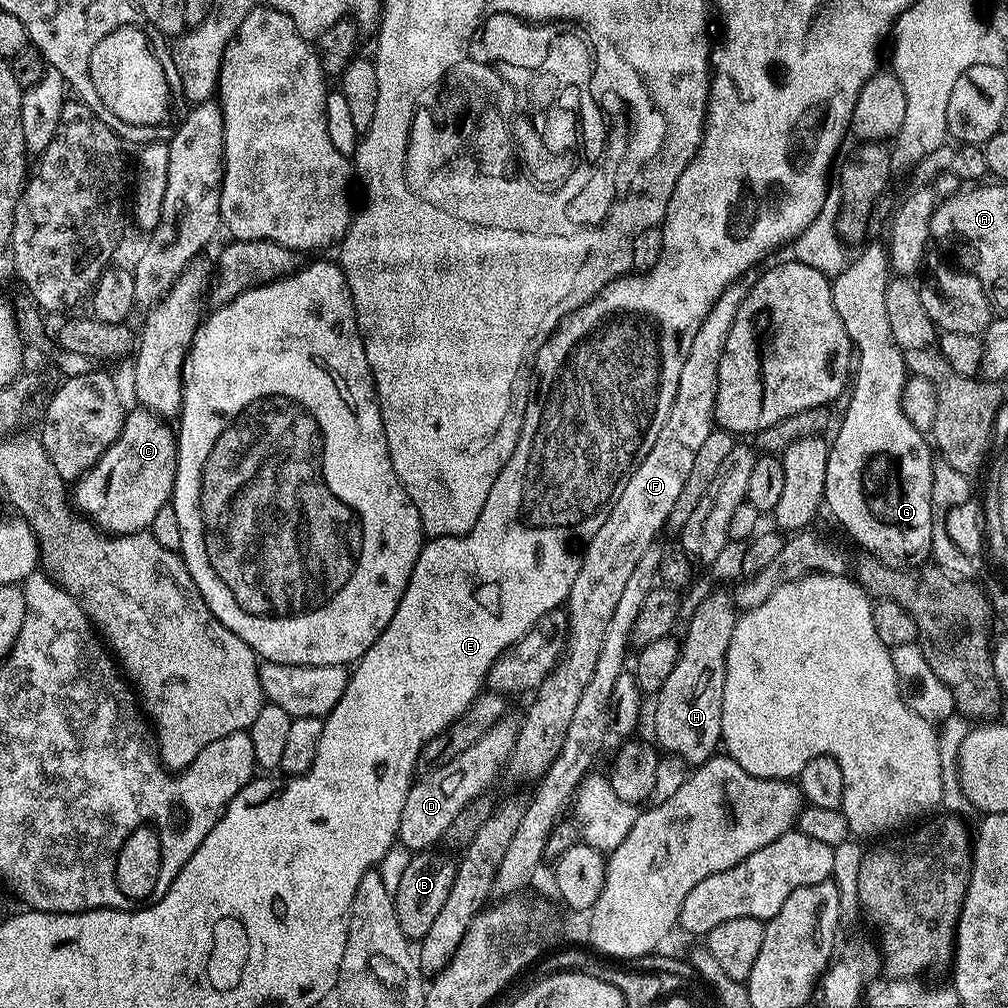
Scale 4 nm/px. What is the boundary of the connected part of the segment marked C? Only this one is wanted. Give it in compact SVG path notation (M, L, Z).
M136 406L133 409L133 412L131 409L125 415L124 425L114 443L100 455L88 472L75 481L70 492L75 507L87 519L91 520L101 532L117 536L148 530L158 510L171 501L176 477L176 432L173 425L171 428L168 425L171 423L165 422L147 408Z

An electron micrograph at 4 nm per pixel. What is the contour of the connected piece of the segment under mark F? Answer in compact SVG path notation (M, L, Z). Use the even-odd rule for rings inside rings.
M744 282L730 285L722 294L722 298L714 302L702 326L698 326L698 334L694 334L694 343L690 345L690 354L686 354L686 362L682 362L682 378L678 378L678 390L670 406L670 414L666 414L666 423L662 425L654 446L650 446L650 454L646 454L638 470L630 474L630 482L626 482L626 490L622 490L622 498L618 498L614 510L610 510L598 534L594 534L594 538L588 541L583 549L578 578L574 578L574 586L570 586L570 594L566 601L568 639L564 641L564 655L531 697L532 705L529 706L524 721L522 719L519 721L516 745L506 765L507 771L509 773L512 771L520 780L539 781L544 771L554 762L554 758L558 758L558 750L562 750L562 742L566 738L566 726L570 726L570 718L574 718L574 709L578 707L578 697L582 694L582 686L586 686L586 682L590 682L594 674L594 665L598 663L598 650L602 650L602 638L606 638L606 625L610 623L610 617L614 614L618 597L622 595L622 589L625 588L634 566L638 566L638 558L642 558L642 554L646 554L646 550L653 547L655 540L652 539L655 538L656 531L667 525L670 514L674 510L674 502L678 502L678 494L682 494L682 486L686 486L686 478L690 478L694 458L698 455L706 434L712 432L716 415L718 366L722 358L722 350L730 326L734 326L734 318L748 290L749 285Z

